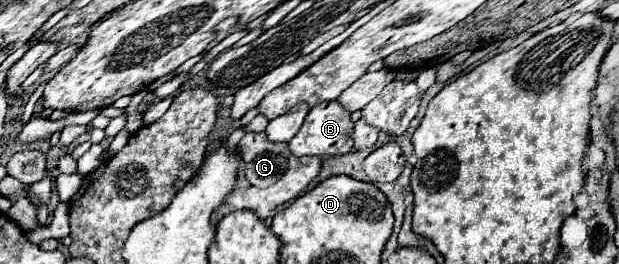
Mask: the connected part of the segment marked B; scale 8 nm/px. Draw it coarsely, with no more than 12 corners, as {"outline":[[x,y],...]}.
{"outline":[[337,100],[311,108],[291,138],[295,156],[353,150],[351,112]]}

